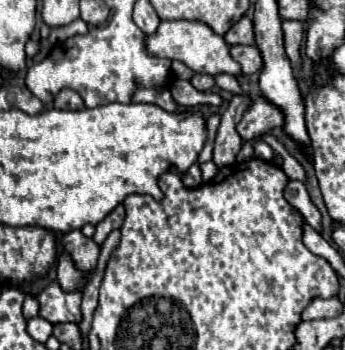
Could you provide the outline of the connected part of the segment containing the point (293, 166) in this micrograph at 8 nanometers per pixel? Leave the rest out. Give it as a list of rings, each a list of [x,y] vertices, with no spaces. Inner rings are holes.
[[[262,135],[260,139],[266,139],[266,141],[270,143],[270,147],[282,157],[282,169],[284,169],[284,173],[286,173],[290,179],[300,179],[300,181],[306,179],[306,173],[304,173],[302,165],[284,149],[284,145],[280,145],[272,135]]]

